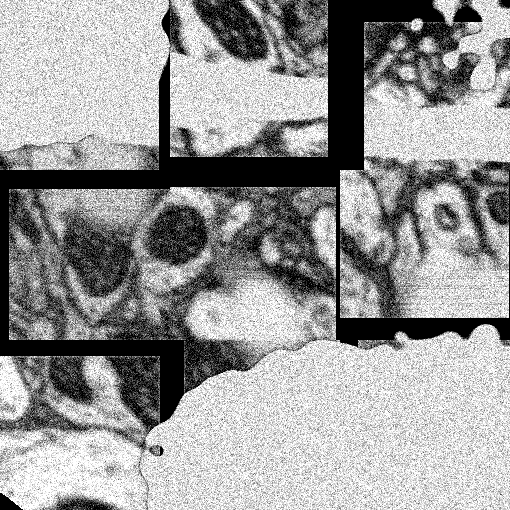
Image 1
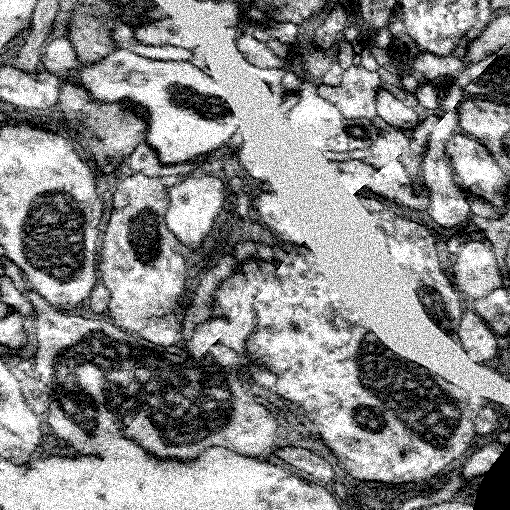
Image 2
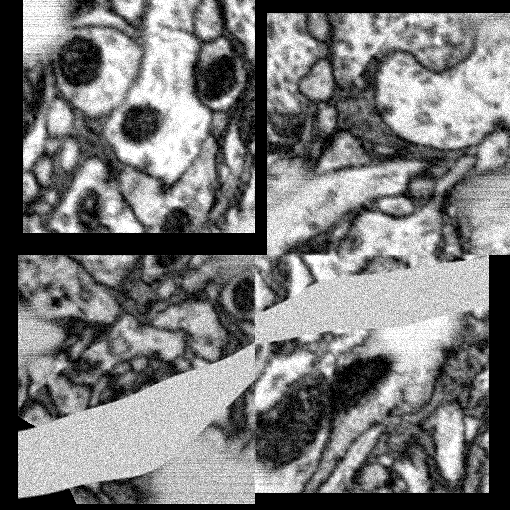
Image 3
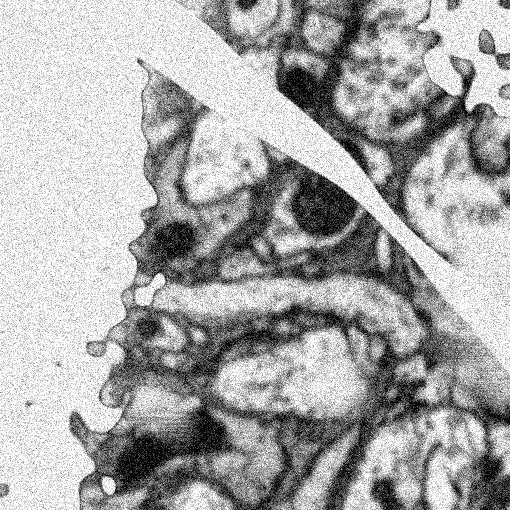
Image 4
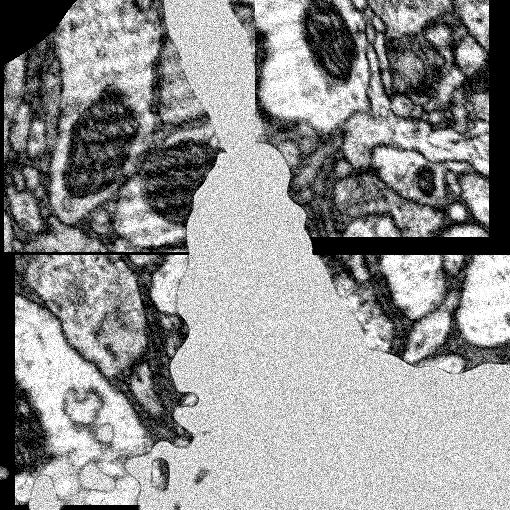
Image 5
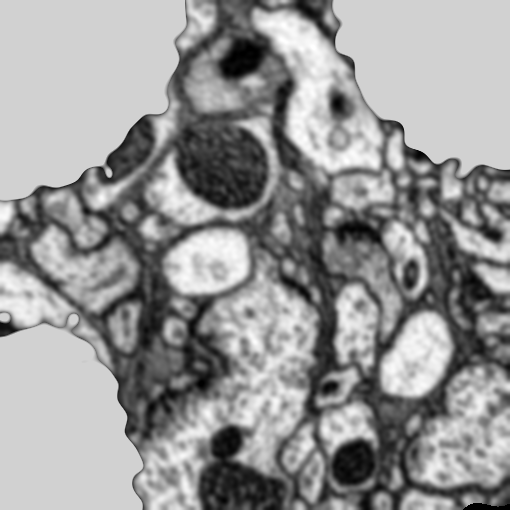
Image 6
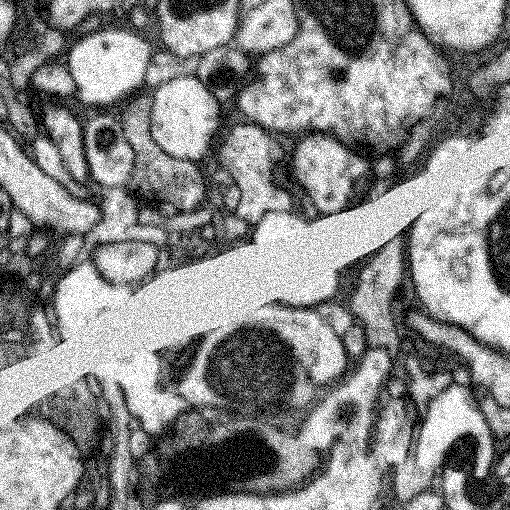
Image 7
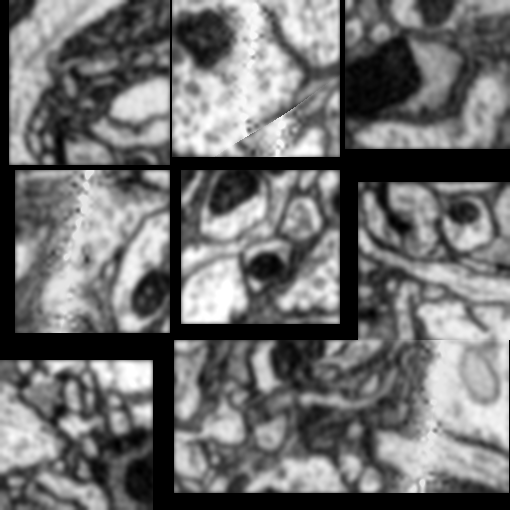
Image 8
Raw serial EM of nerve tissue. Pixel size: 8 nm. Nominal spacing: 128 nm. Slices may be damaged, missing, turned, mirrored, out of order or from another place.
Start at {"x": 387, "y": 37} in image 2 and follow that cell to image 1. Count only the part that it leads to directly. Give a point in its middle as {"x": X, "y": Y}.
{"x": 426, "y": 46}

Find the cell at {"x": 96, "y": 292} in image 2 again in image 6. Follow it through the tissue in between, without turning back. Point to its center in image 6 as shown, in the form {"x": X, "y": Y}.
{"x": 129, "y": 212}

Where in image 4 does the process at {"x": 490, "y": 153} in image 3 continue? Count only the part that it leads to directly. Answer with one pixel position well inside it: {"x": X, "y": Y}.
{"x": 418, "y": 368}

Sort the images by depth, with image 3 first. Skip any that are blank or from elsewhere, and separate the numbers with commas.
3, 4, 8, 7, 6, 5, 1, 2

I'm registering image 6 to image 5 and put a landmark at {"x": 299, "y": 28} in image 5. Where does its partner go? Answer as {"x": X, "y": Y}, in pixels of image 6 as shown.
{"x": 318, "y": 87}

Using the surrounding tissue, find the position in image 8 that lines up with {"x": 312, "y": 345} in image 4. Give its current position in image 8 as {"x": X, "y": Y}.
{"x": 309, "y": 472}

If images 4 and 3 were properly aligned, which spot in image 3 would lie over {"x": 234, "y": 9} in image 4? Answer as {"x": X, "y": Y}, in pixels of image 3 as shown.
{"x": 77, "y": 95}

